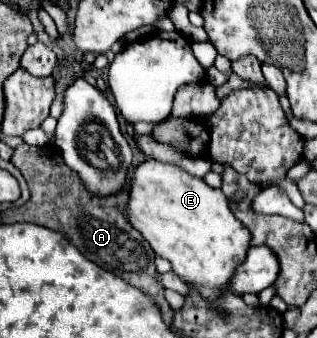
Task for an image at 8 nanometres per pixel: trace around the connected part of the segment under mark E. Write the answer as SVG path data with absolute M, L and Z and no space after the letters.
M158 159L140 163L124 189L130 195L124 209L130 225L146 237L156 255L172 263L172 271L180 279L214 301L216 289L226 287L234 267L244 261L250 241L248 229L232 215L224 193L208 187L182 167Z

